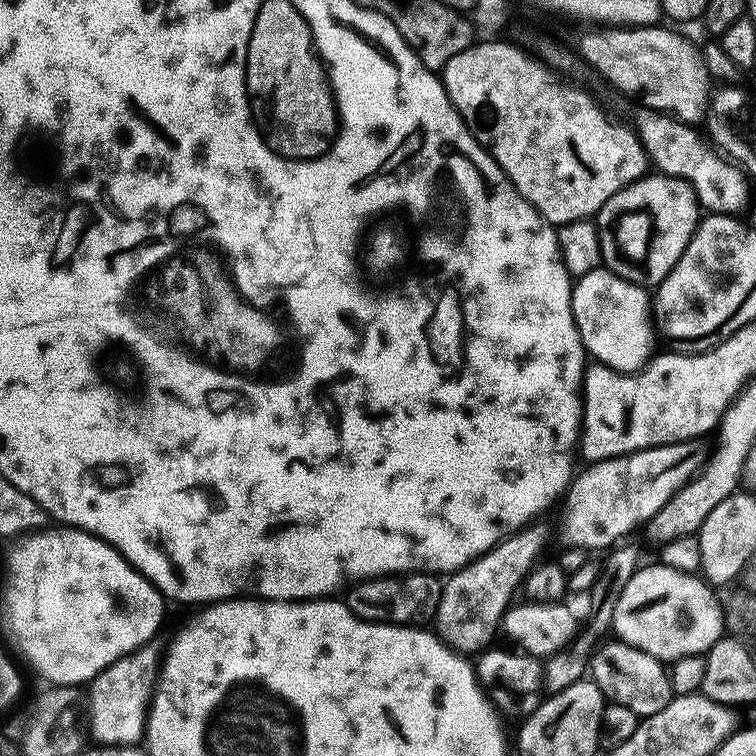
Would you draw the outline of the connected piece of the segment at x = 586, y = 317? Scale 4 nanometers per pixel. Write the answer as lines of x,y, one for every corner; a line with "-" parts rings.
603,266
579,277
572,290
572,316
587,355
597,356
601,365
614,368
621,374
639,372
654,352
650,296
644,292
647,291
641,285
623,280

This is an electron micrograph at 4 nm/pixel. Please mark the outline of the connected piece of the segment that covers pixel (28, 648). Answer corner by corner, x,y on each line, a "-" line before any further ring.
67,526
57,527
57,532
48,532
41,530
25,535
19,541
20,545
8,556
8,589
4,592
4,600
8,603
8,624
12,627
12,632
16,635
16,644
20,647
20,652
26,659
32,663
32,668
40,676
48,679
47,683
52,686
61,684
70,684
73,686
87,685
106,666
110,666
118,658
130,654
134,649
140,648
143,644
149,643
152,636
160,628
160,623
164,620
165,597
152,583
144,577
141,572
137,572
112,545
106,541
98,539
97,536
91,536
88,532
81,532
79,528
70,528

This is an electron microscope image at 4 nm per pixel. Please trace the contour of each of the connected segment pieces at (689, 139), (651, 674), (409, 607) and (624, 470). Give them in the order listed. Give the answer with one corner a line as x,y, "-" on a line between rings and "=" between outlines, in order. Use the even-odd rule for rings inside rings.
643,106
638,110
634,126
655,169
661,175
685,180
692,185
696,192
697,203
705,211
712,214
739,213
742,198
747,196
749,186
743,171
731,161
728,163
714,154
702,142
695,127
671,115
656,113
=
619,638
595,649
590,661
590,678
611,703
621,704
641,718
658,714
672,701
673,690
669,669
661,661
637,648
631,648
=
426,572
407,574
389,574
383,578
373,578
356,582
347,589
348,609
359,620
375,620
378,624
419,625
433,615
440,601
441,581
435,575
-
352,588
352,589
351,589
=
696,440
676,441
587,465
584,472
573,477
564,498
568,510
564,542
594,552
612,545
634,526
645,525
700,470
706,452
699,444

